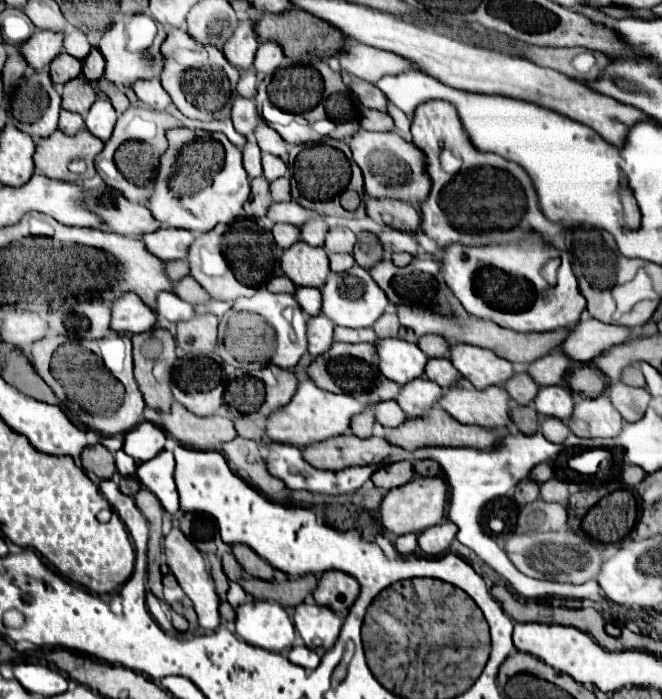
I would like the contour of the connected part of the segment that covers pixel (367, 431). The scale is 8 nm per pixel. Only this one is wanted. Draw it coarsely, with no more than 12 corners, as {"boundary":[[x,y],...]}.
{"boundary":[[373,407],[351,419],[357,437],[369,437],[375,423]]}

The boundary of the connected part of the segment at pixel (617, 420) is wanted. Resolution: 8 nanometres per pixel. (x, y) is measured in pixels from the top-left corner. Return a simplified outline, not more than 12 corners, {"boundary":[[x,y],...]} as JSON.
{"boundary":[[607,395],[577,397],[567,425],[579,437],[619,435]]}

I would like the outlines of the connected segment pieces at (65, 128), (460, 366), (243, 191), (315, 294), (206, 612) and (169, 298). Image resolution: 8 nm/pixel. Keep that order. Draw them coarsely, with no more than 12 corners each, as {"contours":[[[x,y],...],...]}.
{"contours":[[[61,111],[59,129],[75,135],[85,129],[85,121],[79,113]],[[455,343],[455,369],[477,389],[503,385],[513,367],[489,349]],[[223,135],[225,163],[193,197],[155,177],[149,211],[163,227],[197,233],[243,213],[251,185],[241,151]],[[297,287],[295,299],[305,313],[321,313],[319,289]],[[181,529],[165,537],[165,557],[203,629],[221,623],[205,557]],[[171,291],[157,295],[155,313],[169,321],[195,315],[191,303]]]}

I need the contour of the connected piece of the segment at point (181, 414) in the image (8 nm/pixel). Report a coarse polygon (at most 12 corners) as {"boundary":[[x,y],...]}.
{"boundary":[[177,401],[159,411],[163,431],[191,449],[221,451],[229,419],[197,417]]}

